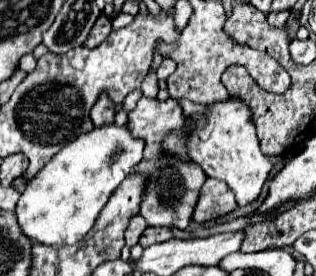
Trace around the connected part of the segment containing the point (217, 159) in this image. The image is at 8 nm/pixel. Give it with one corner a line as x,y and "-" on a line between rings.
230,98
226,102
212,104
206,108
206,114
194,116
194,130
190,130
188,152
192,160
206,172
206,176
218,178
230,186
240,206
252,204
260,196
270,170
278,162
282,162
282,156
270,158
260,152
256,126
250,120
250,108
246,108
240,100

